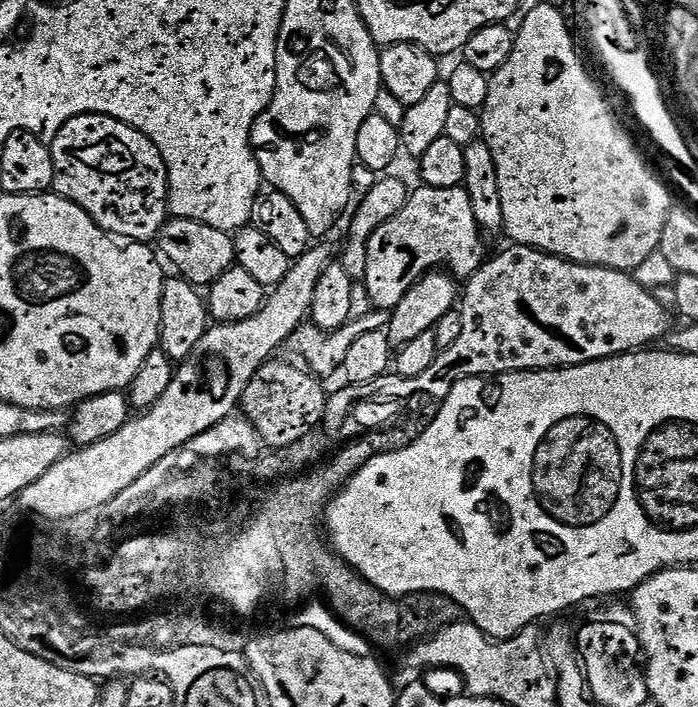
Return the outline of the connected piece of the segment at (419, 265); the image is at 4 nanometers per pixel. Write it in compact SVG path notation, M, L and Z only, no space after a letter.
M420 186L417 192L415 189L409 195L408 204L400 212L398 223L400 225L393 230L388 245L376 257L371 257L362 279L376 308L395 310L403 296L433 270L444 269L453 277L471 278L485 263L484 240L480 237L482 229L474 218L467 191Z

